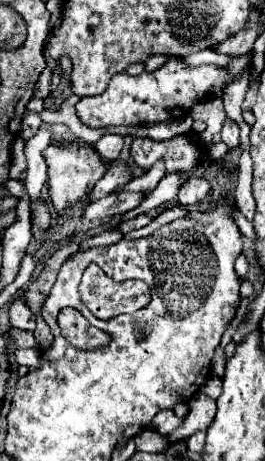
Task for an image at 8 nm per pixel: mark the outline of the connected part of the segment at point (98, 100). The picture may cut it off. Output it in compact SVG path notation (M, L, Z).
M168 59L160 69L146 71L142 75L118 73L116 77L112 77L102 95L82 97L76 103L76 115L90 129L160 123L172 115L178 115L176 111L184 111L184 107L192 107L198 101L206 99L206 93L214 85L228 85L232 79L234 77L226 75L226 69L216 65L188 67L180 63L180 59Z

